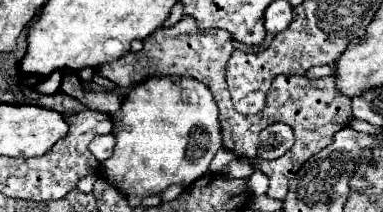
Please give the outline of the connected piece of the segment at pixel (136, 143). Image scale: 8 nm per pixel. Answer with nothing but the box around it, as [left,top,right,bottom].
[100,76,222,196]

